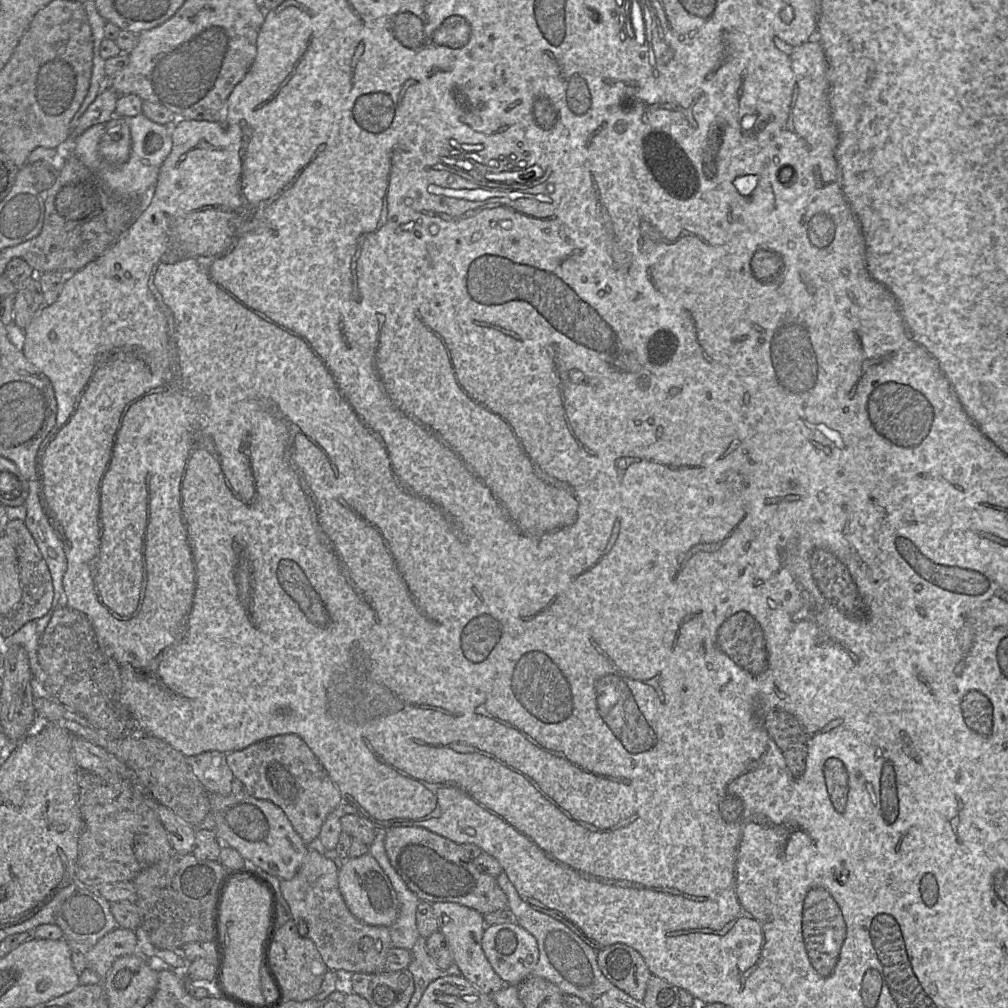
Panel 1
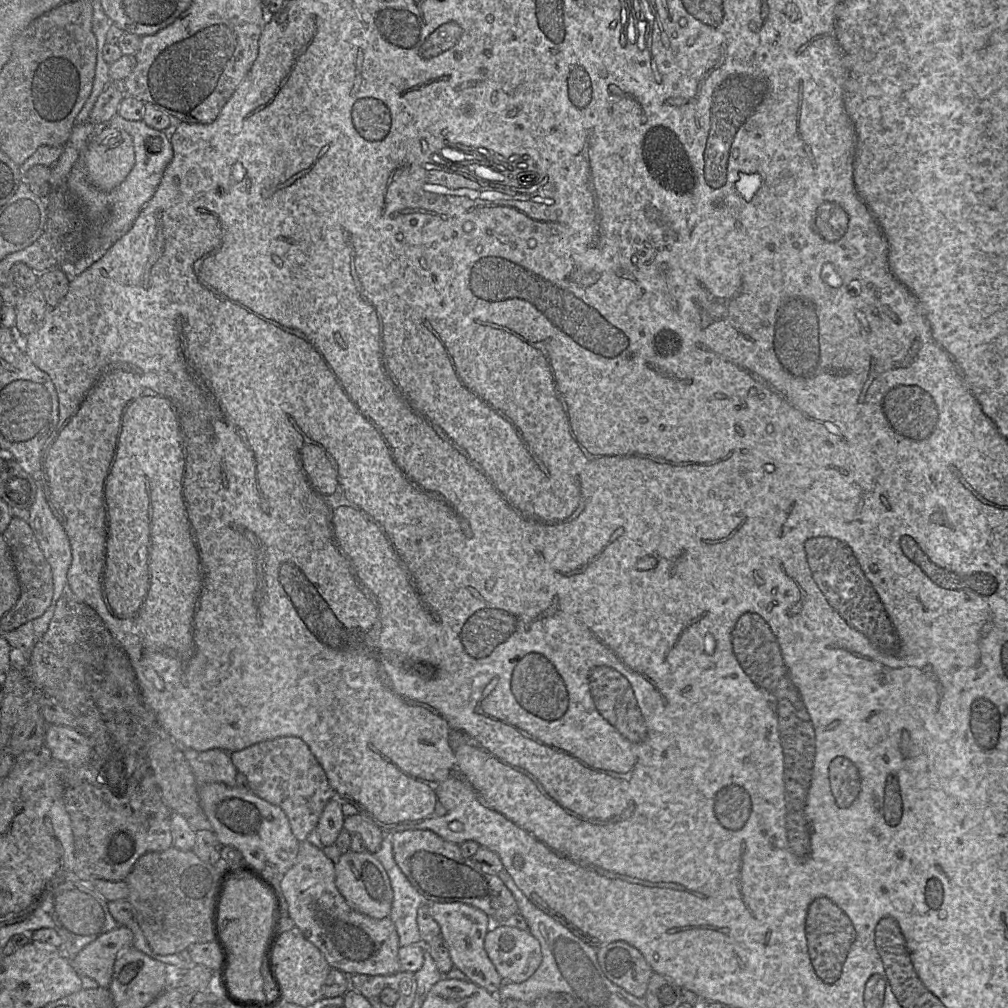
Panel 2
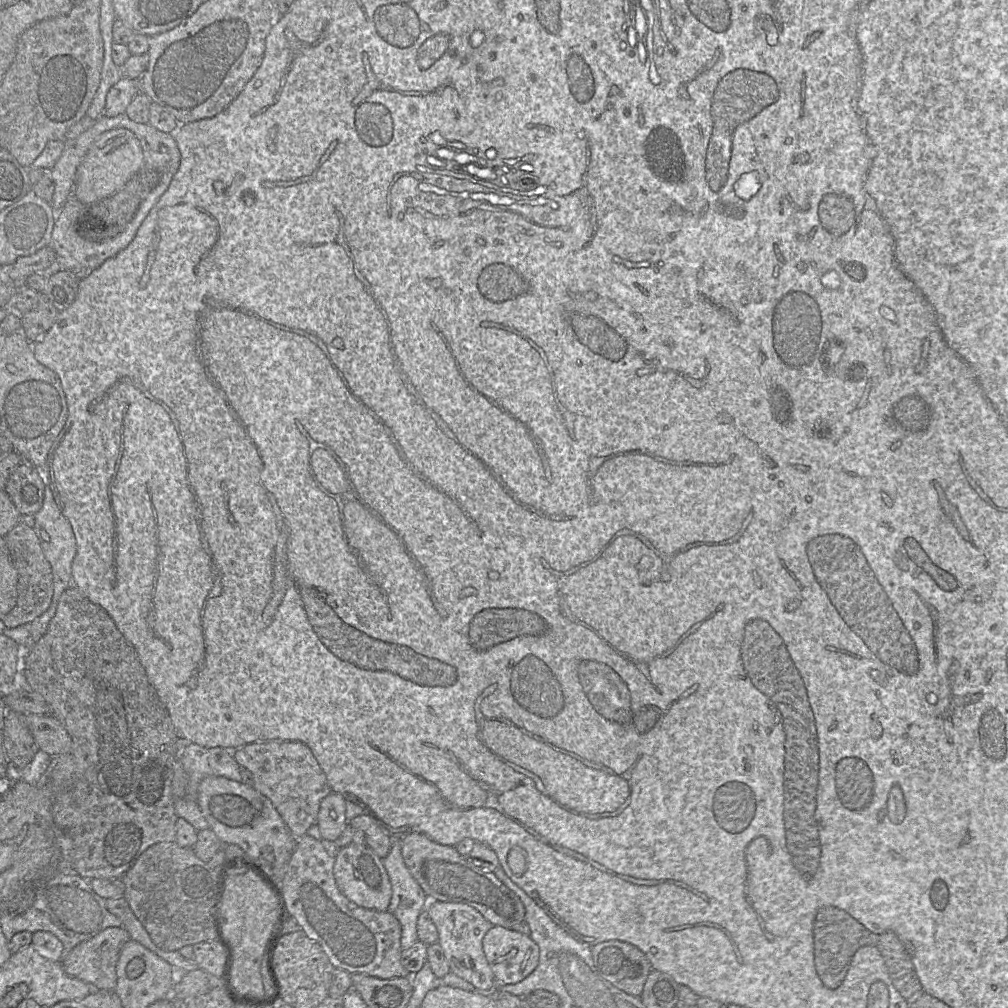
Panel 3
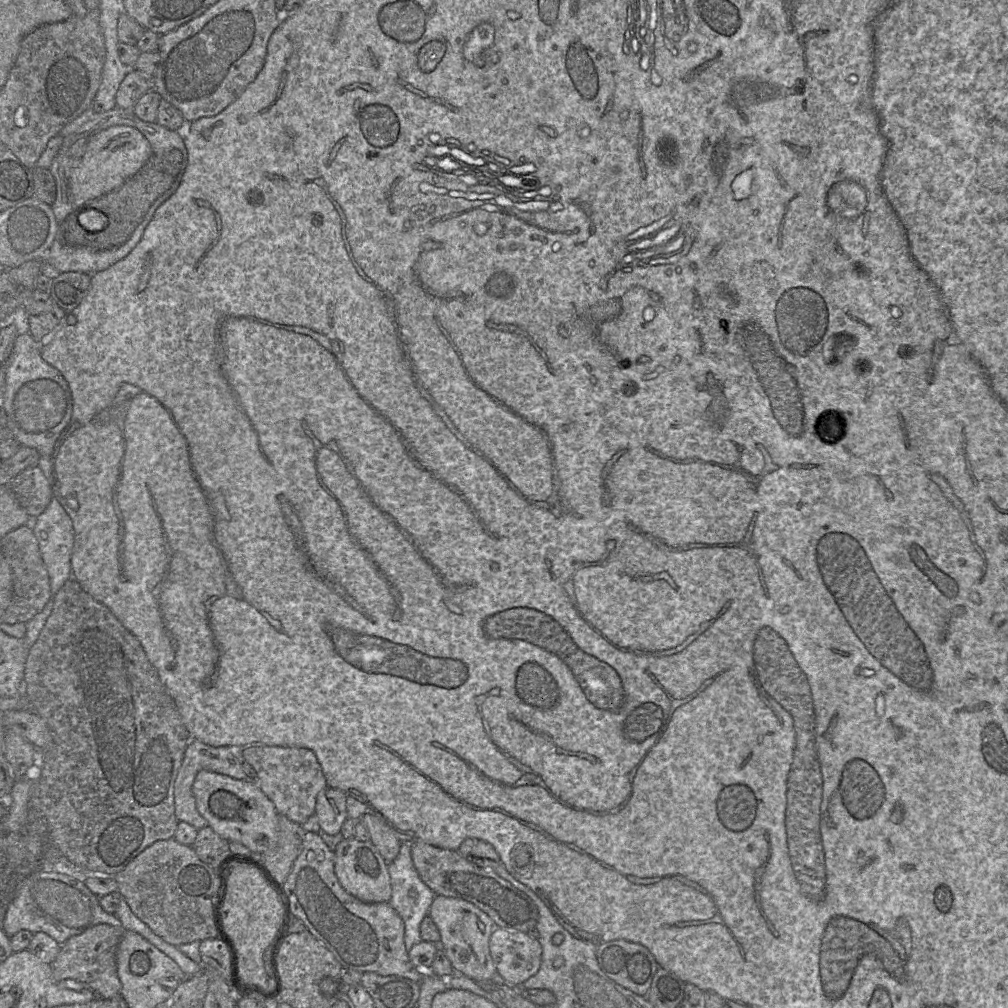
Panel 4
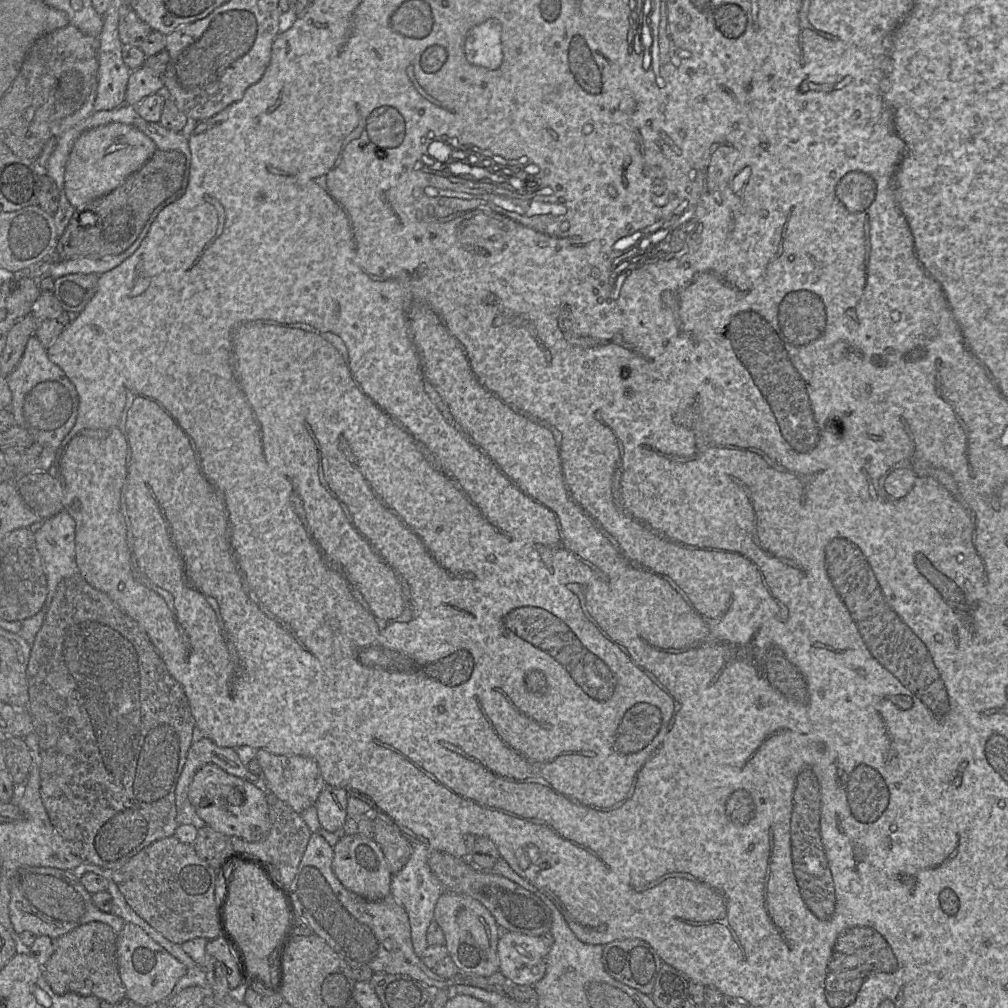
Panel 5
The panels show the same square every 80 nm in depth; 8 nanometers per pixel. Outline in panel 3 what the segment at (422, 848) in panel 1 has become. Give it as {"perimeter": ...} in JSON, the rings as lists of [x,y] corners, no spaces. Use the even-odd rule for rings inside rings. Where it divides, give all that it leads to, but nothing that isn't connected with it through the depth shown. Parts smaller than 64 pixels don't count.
{"perimeter":[[[410,833],[400,840],[405,865],[428,900],[467,904],[493,925],[511,929],[524,921],[521,899],[505,886],[494,872],[483,871],[460,855],[455,846],[442,845],[422,833]]]}

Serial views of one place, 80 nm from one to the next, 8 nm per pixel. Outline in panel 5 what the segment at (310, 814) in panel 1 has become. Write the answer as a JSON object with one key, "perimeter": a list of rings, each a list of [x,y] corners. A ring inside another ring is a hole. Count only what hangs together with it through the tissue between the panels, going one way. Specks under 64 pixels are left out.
{"perimeter":[[[258,749],[255,759],[261,768],[263,787],[267,793],[288,804],[298,814],[310,806],[315,806],[325,782],[313,759],[300,755],[277,755],[265,749]]]}

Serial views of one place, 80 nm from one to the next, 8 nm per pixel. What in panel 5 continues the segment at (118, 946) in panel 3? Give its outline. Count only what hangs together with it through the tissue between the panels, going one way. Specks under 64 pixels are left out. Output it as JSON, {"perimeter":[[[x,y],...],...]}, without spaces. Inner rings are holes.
{"perimeter":[[[90,922],[54,940],[54,951],[43,966],[44,978],[59,995],[69,992],[95,996],[102,1002],[116,1004],[126,996],[117,962],[118,935],[106,923]]]}

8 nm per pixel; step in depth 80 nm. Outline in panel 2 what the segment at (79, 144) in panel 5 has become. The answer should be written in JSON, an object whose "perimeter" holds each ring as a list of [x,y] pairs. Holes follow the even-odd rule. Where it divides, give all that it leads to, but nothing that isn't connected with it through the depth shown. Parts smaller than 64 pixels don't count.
{"perimeter":[[[105,127],[92,138],[85,153],[85,169],[89,181],[105,192],[118,187],[134,164],[133,139],[120,128]]]}

